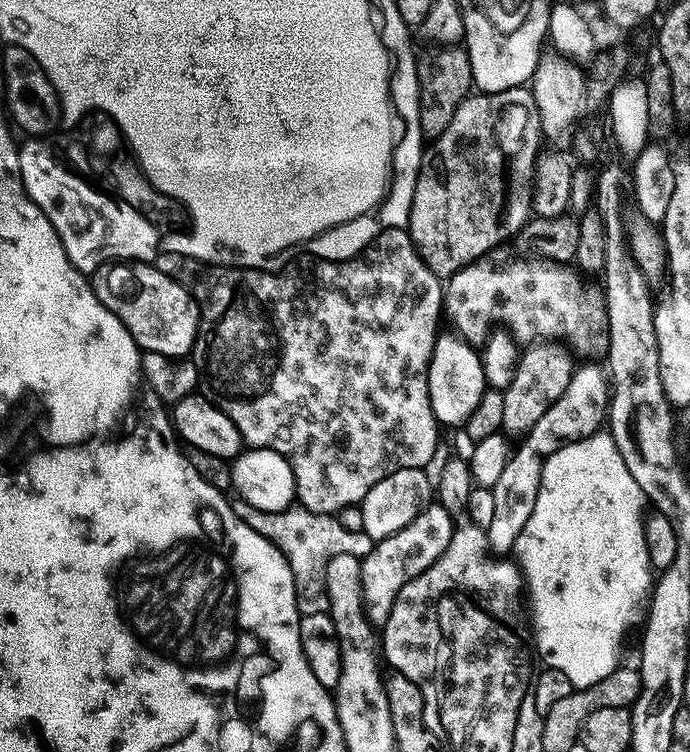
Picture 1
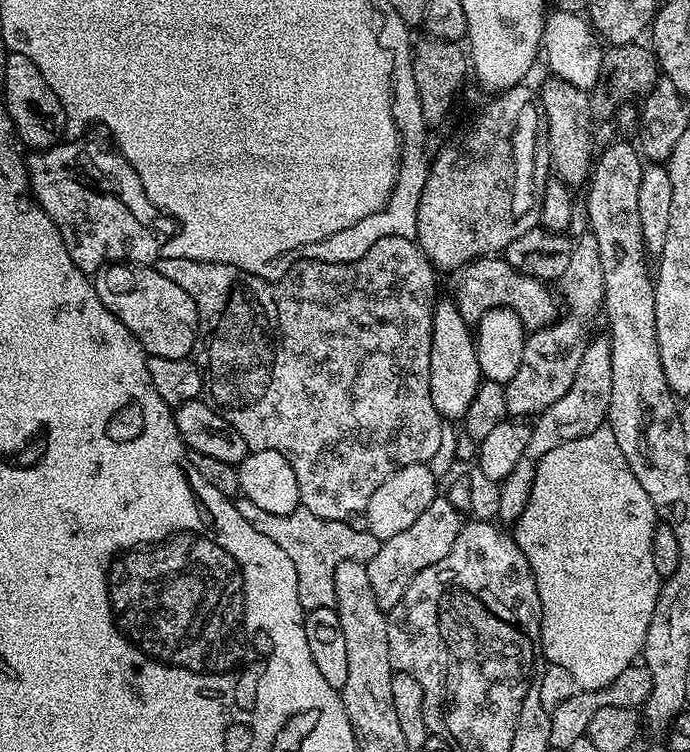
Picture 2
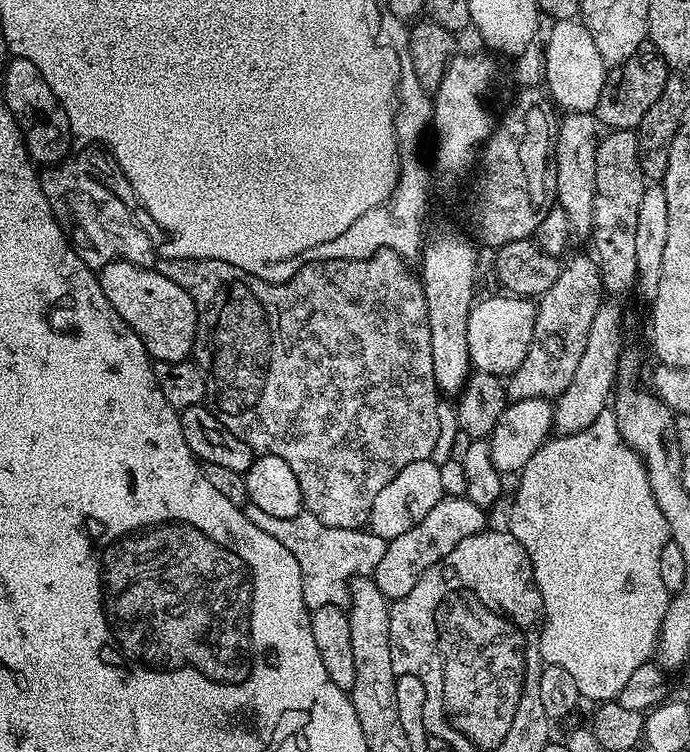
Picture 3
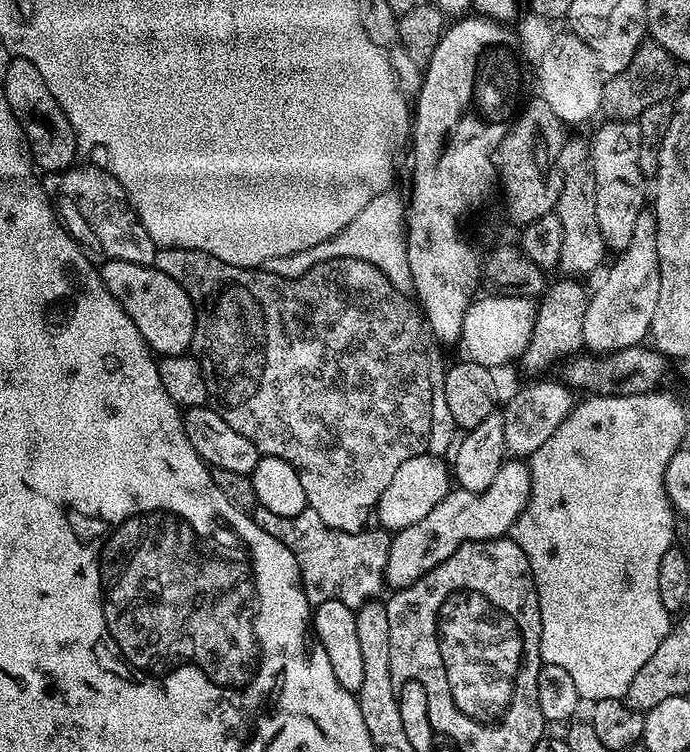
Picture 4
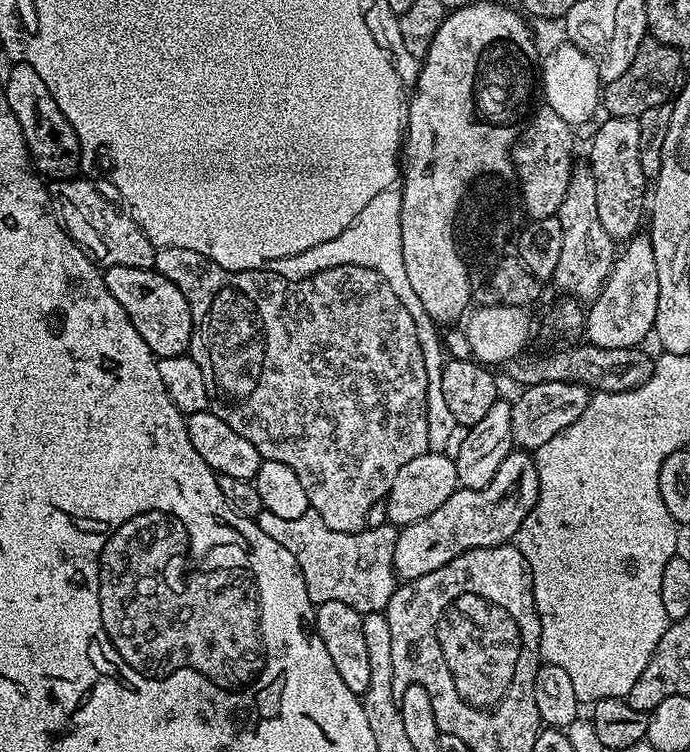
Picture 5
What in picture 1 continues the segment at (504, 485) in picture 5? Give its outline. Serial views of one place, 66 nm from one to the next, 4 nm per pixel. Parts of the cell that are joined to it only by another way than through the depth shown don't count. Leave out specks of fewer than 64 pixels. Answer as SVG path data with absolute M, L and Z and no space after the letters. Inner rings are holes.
M432 502L414 518L414 522L386 539L373 543L370 554L360 561L364 614L373 629L383 629L386 618L390 618L394 598L398 598L402 586L418 578L418 574L425 572L444 553L446 546L450 546L453 531L452 516L446 514L441 504Z

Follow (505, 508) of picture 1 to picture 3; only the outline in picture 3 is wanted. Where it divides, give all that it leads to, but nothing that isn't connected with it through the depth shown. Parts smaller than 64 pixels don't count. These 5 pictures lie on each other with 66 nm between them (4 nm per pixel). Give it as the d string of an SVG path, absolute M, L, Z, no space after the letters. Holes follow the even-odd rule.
M608 304L601 305L590 322L590 334L586 338L586 350L582 350L582 362L578 362L578 370L574 370L570 386L566 386L564 393L554 400L552 427L558 430L559 435L569 436L579 428L585 428L609 407L615 389L613 379L619 375L621 340L622 316L619 310Z

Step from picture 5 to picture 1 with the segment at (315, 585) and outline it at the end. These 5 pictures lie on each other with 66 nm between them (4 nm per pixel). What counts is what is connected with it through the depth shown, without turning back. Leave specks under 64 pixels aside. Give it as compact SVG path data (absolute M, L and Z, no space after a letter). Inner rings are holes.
M236 498L231 501L234 514L250 526L250 530L258 530L262 538L266 538L290 562L290 570L294 574L294 590L296 591L296 608L301 616L306 614L322 614L328 610L326 594L326 562L334 558L334 554L354 554L364 557L370 554L374 541L362 530L351 532L335 515L326 512L312 512L309 508L293 506L281 512L267 512L250 506L250 502Z

